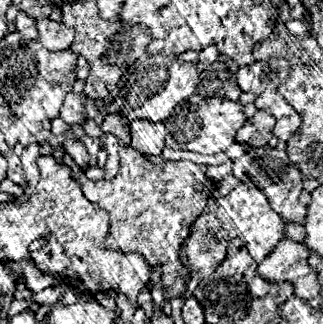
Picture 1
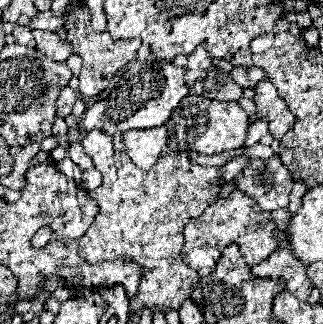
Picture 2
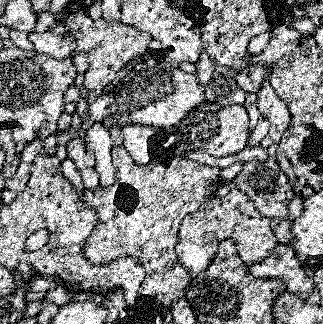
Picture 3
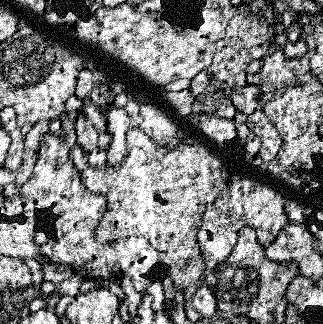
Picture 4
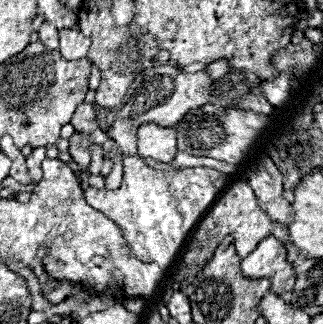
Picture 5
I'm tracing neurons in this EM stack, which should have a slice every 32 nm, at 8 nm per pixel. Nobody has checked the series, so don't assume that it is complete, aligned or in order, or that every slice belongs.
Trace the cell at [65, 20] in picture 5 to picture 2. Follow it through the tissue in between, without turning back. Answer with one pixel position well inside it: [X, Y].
[23, 12]

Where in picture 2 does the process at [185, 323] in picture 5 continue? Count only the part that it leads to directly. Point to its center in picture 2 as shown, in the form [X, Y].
[190, 315]

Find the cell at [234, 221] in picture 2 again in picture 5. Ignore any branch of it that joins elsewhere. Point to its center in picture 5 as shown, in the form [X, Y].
[239, 209]

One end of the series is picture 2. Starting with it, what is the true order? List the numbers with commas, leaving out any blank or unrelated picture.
2, 3, 4, 1, 5

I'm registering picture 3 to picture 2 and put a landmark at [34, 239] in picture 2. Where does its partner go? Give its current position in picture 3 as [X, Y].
[30, 241]

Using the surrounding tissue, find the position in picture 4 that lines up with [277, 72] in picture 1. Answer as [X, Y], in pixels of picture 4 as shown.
[267, 95]

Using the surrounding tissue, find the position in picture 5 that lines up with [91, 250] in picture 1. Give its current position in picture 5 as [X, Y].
[106, 256]

